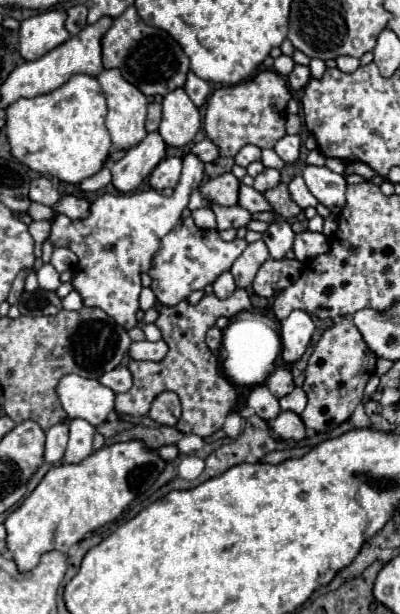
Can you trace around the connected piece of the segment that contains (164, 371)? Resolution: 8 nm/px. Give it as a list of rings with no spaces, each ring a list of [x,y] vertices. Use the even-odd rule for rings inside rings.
[[[236,289],[230,297],[218,299],[214,293],[204,295],[198,305],[190,305],[186,299],[174,307],[166,307],[160,301],[156,303],[158,319],[156,327],[162,331],[162,339],[170,345],[168,355],[160,363],[150,361],[130,361],[128,369],[134,377],[130,391],[116,395],[116,411],[128,415],[148,415],[150,403],[162,391],[174,391],[182,401],[182,421],[176,423],[176,429],[182,433],[196,433],[200,437],[210,437],[222,429],[226,415],[236,403],[236,389],[224,377],[218,365],[218,357],[208,349],[204,337],[206,331],[216,323],[220,315],[234,317],[240,311],[248,311],[250,299],[244,289]]]

